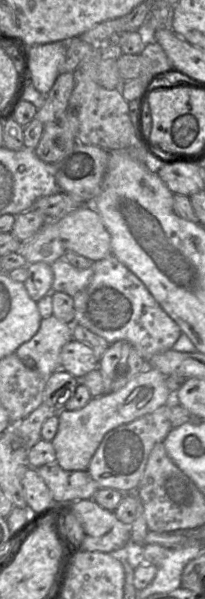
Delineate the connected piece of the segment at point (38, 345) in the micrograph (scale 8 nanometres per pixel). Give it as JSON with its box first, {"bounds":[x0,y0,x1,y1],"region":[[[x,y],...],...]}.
{"bounds":[16,315,73,378],"region":[[[51,315],[42,318],[37,333],[29,341],[19,346],[16,354],[26,367],[36,369],[43,377],[48,378],[53,372],[60,369],[61,349],[70,340],[73,340],[72,325]]]}

